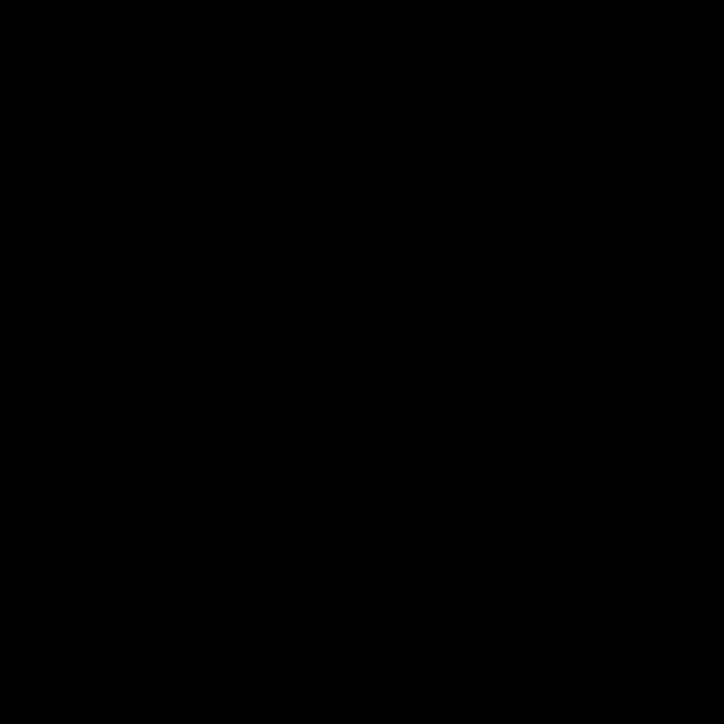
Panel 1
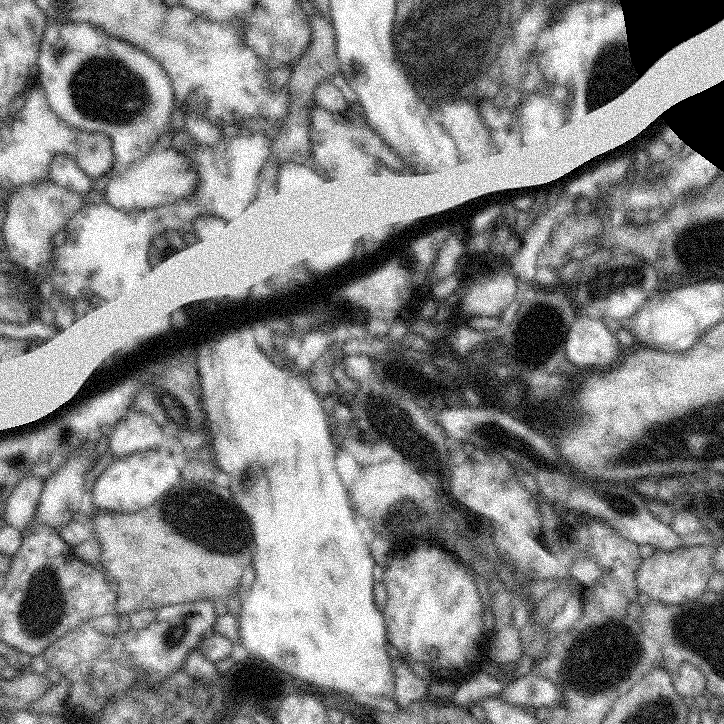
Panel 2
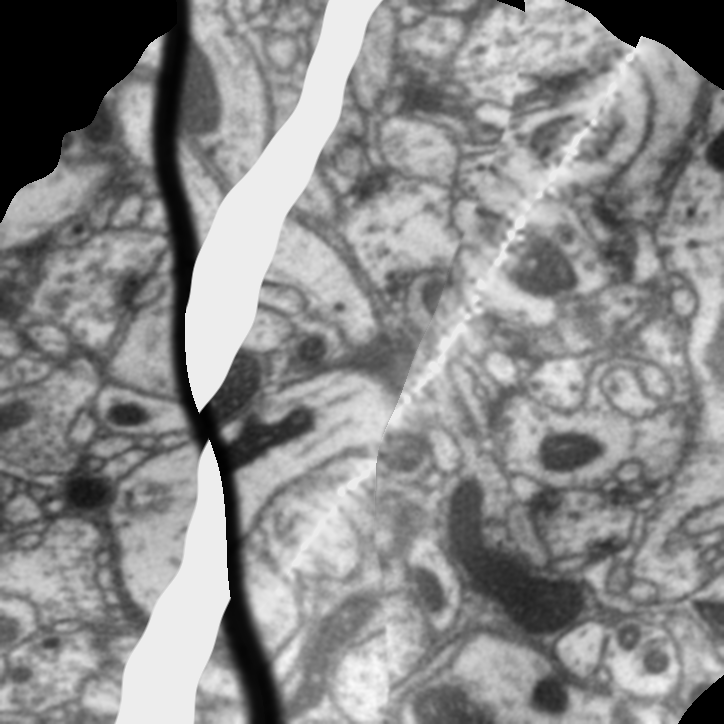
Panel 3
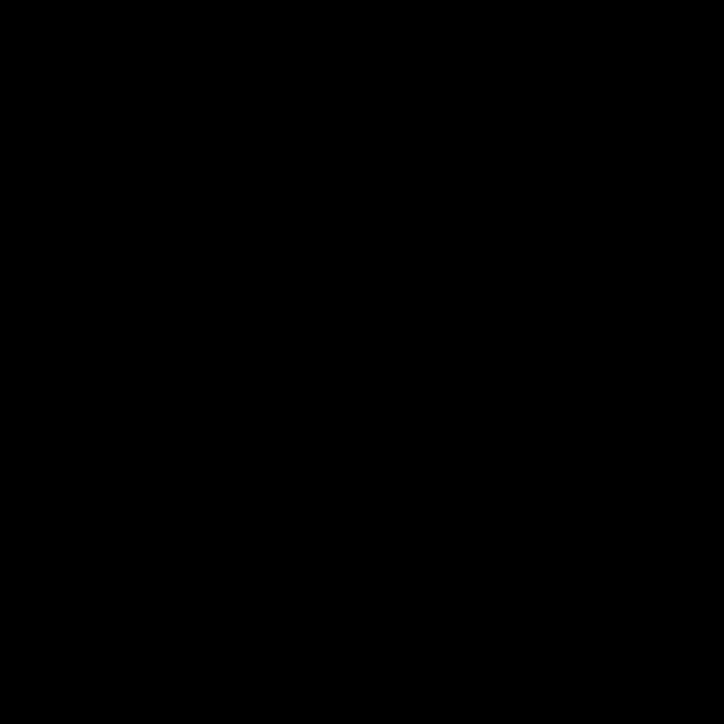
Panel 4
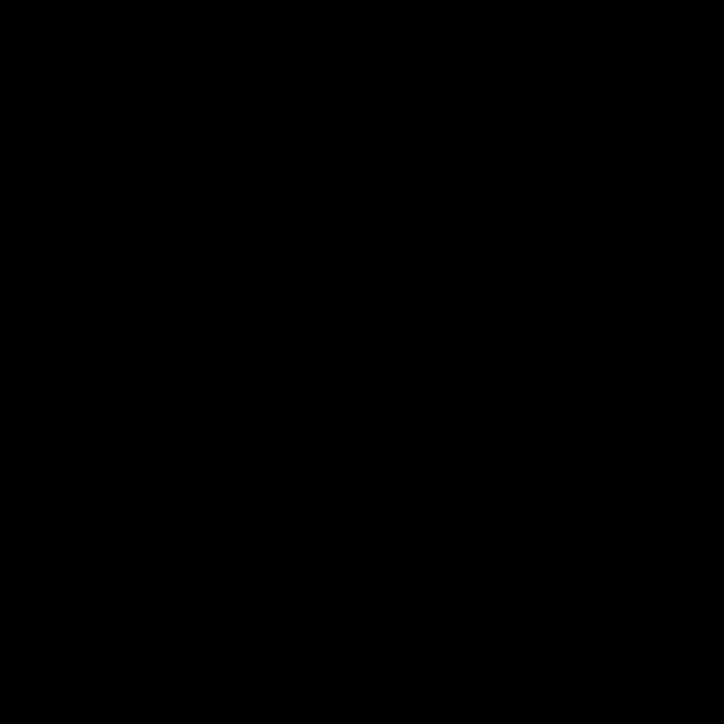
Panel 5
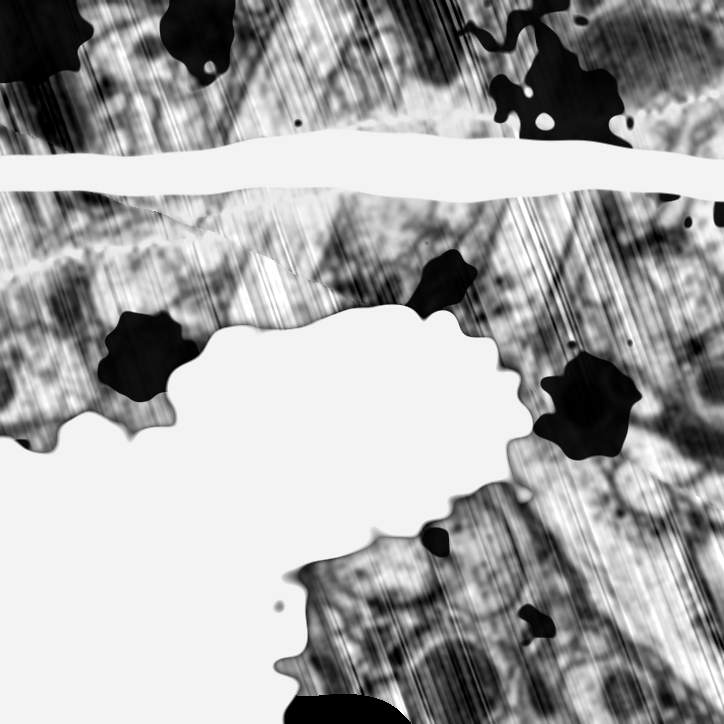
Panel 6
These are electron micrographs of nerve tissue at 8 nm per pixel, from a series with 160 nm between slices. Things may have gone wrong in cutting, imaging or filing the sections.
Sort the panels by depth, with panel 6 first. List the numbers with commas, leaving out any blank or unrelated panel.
6, 2, 3

